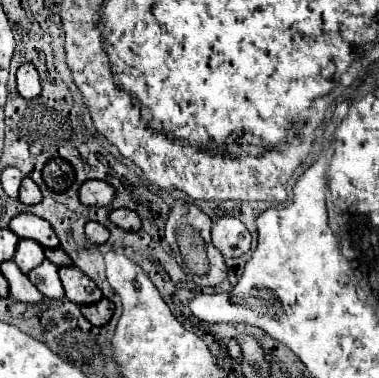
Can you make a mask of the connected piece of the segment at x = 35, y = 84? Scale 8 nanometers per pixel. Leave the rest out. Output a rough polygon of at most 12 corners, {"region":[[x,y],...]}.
{"region":[[31,64],[17,70],[17,90],[25,100],[41,94],[41,80]]}

